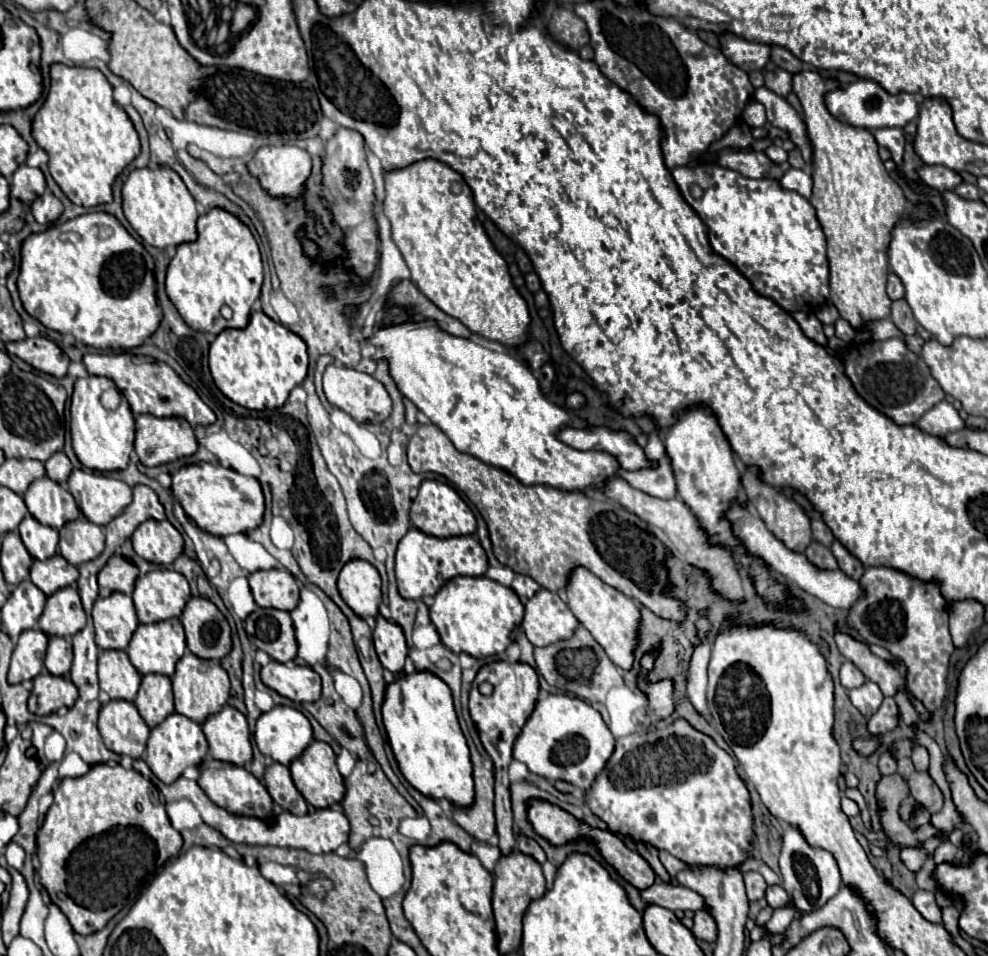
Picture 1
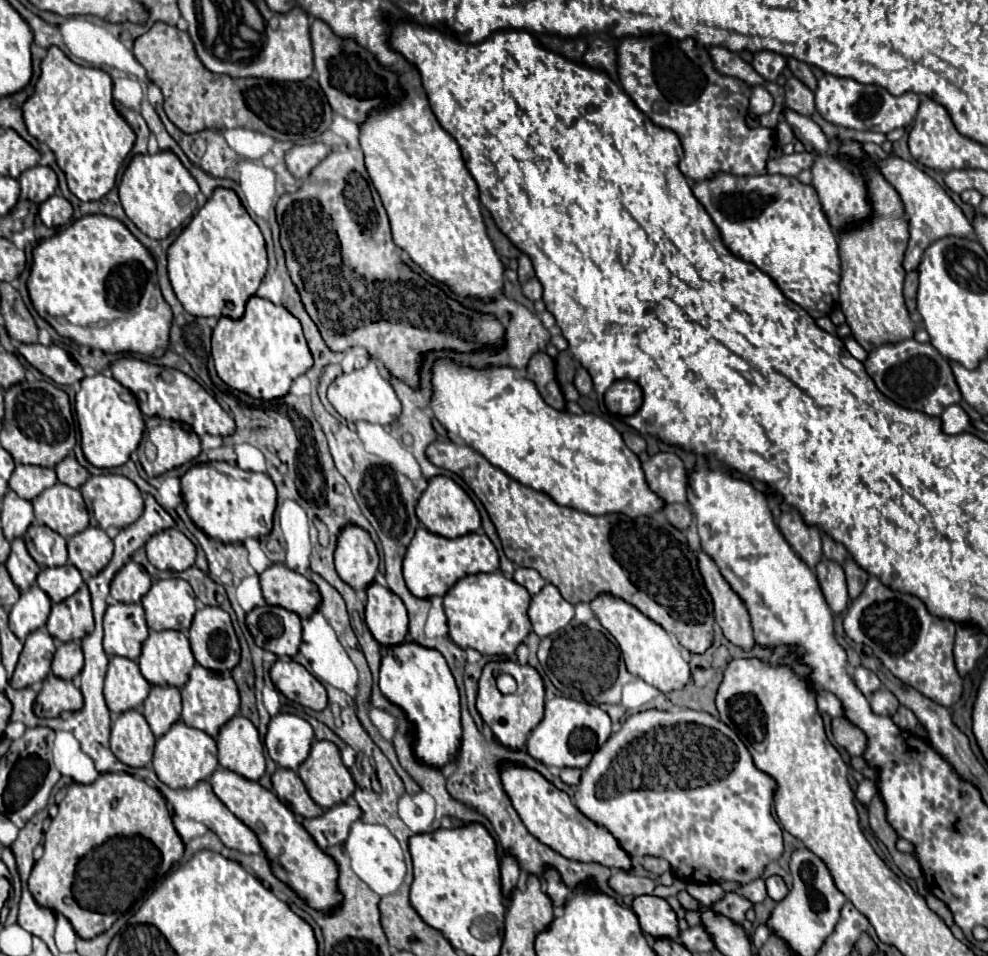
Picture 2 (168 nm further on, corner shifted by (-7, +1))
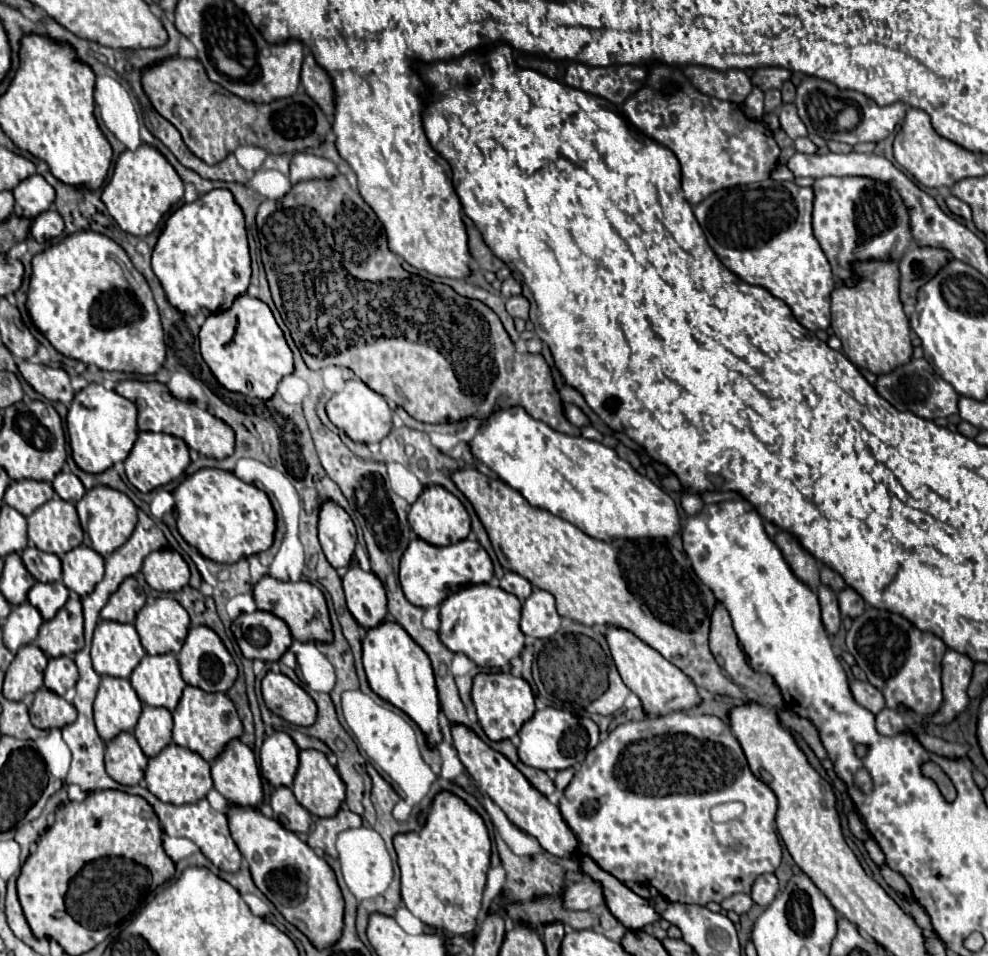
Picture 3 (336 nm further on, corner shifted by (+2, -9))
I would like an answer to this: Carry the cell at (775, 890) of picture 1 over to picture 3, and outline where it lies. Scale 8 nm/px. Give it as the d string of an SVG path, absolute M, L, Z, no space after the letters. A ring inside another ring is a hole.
M761 874L753 884L753 892L751 892L753 902L759 906L769 906L775 900L775 894L777 894L775 874Z

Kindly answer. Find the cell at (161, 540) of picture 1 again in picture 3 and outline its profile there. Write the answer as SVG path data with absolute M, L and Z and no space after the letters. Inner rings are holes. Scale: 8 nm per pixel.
M157 550L143 560L141 568L147 584L159 592L181 590L189 582L189 566L175 550Z

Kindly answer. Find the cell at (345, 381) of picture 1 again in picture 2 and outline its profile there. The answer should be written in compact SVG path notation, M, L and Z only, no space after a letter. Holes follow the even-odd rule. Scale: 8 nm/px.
M370 362L362 370L354 370L350 374L338 376L328 388L328 400L334 410L348 422L372 422L372 424L392 424L400 416L400 400L388 380L384 380L374 362Z

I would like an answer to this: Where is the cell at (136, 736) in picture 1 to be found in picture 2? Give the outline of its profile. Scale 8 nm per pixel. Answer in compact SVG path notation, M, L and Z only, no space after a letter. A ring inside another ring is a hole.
M128 710L112 722L112 752L132 768L150 766L154 750L154 734L146 718L138 710Z

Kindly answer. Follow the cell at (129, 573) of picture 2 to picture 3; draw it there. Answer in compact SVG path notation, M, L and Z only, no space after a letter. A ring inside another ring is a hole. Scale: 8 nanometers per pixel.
M125 578L121 586L109 596L107 604L101 610L103 620L115 620L115 622L135 622L135 614L145 604L145 592L137 584L135 578Z

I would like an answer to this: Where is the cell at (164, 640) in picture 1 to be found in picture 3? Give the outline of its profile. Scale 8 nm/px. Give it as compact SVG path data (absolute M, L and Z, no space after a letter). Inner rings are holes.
M147 654L133 674L129 676L137 696L143 704L163 706L167 710L175 710L183 688L187 686L181 678L181 670L175 654Z

